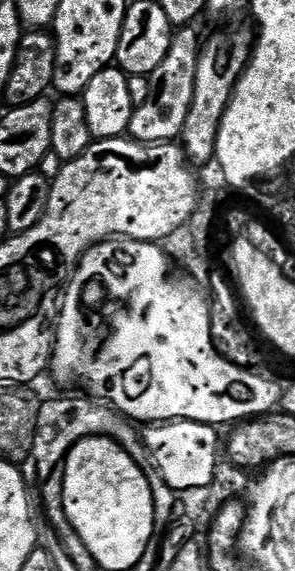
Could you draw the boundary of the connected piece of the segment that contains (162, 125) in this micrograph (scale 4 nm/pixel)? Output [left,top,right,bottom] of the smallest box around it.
[128,26,202,144]

